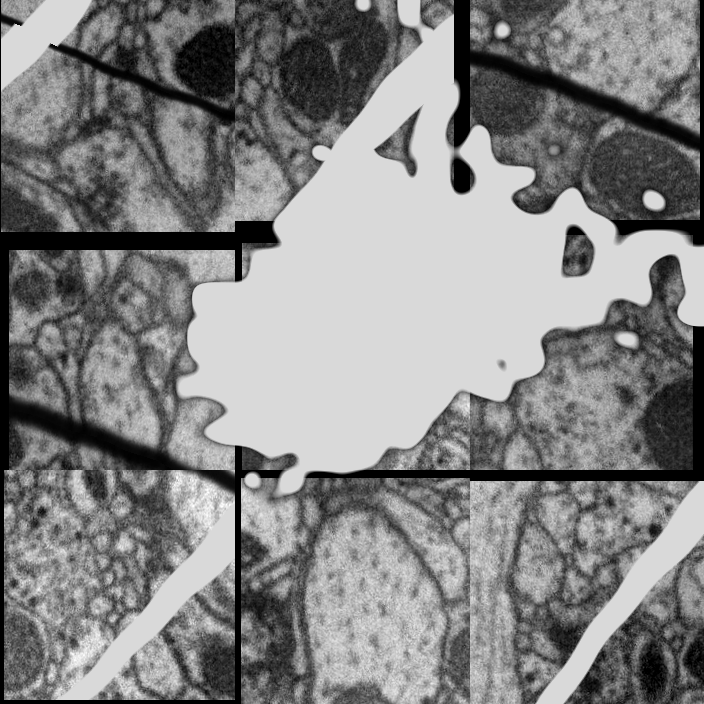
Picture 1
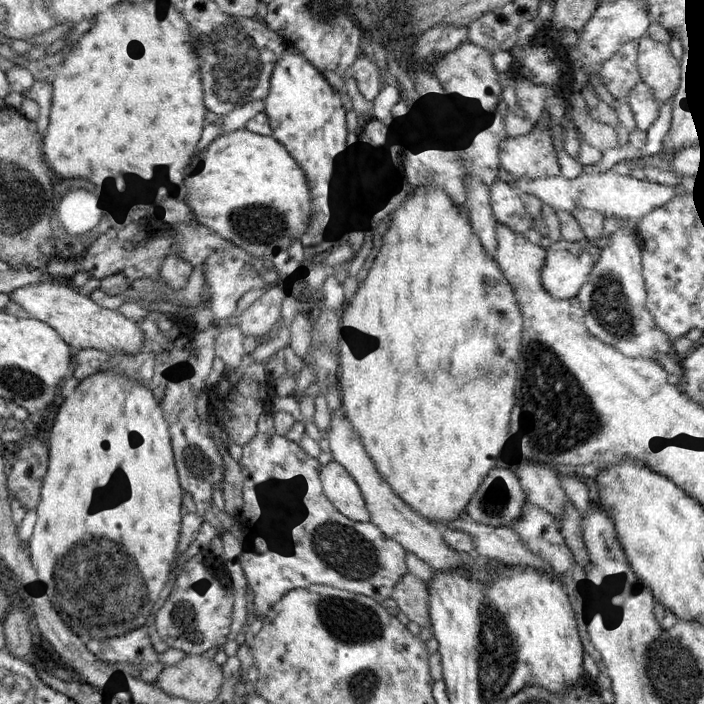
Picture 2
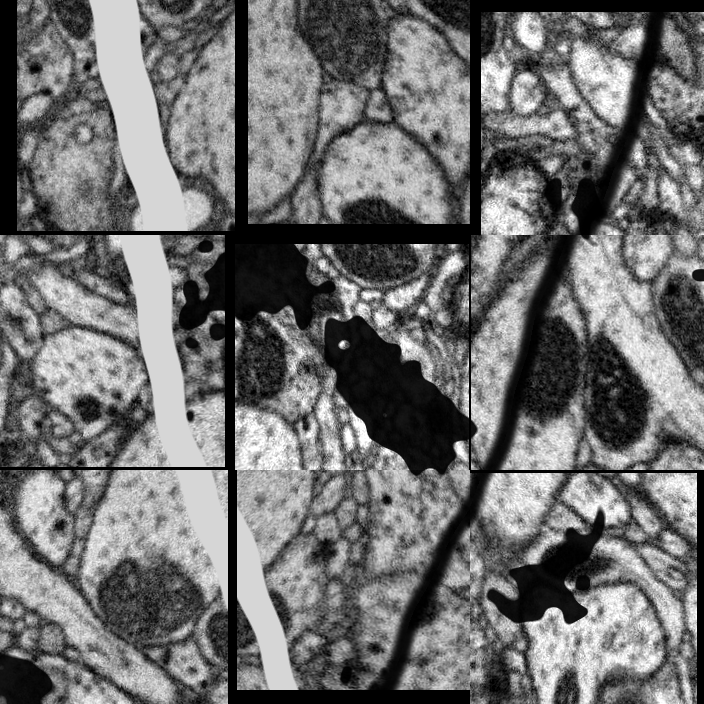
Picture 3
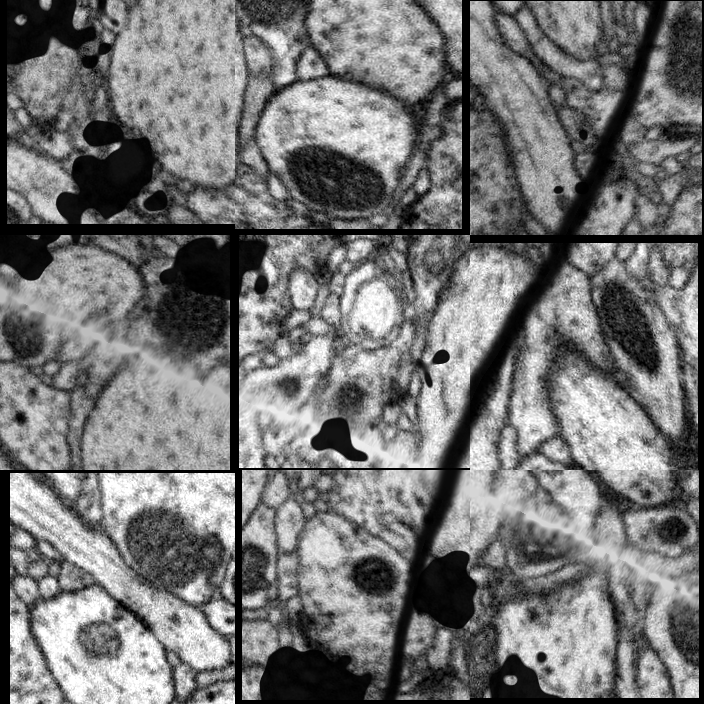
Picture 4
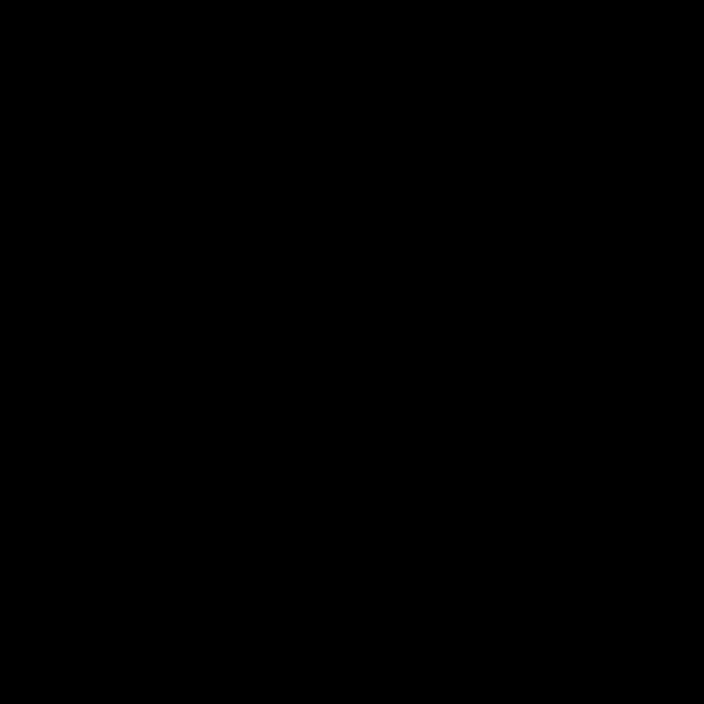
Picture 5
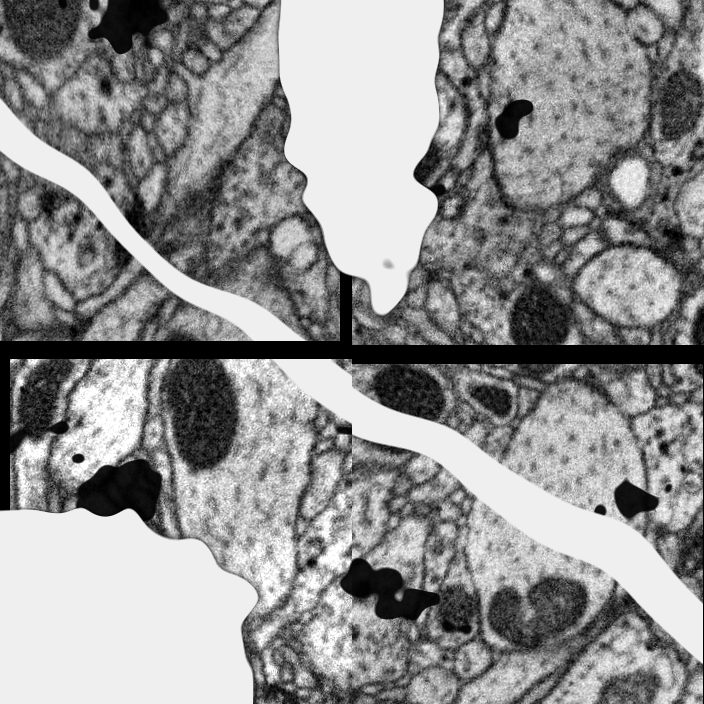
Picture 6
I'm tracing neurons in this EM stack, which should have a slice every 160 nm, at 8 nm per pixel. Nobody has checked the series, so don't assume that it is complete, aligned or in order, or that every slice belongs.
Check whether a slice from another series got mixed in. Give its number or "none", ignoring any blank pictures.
none

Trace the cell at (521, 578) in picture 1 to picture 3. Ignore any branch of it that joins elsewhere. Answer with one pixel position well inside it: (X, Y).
(615, 87)

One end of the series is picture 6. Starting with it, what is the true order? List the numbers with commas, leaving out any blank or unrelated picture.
6, 4, 3, 2, 1

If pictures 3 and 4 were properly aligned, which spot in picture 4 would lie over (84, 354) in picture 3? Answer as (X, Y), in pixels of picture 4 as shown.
(60, 264)

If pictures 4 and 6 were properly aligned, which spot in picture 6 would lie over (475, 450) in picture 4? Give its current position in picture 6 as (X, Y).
(186, 468)

